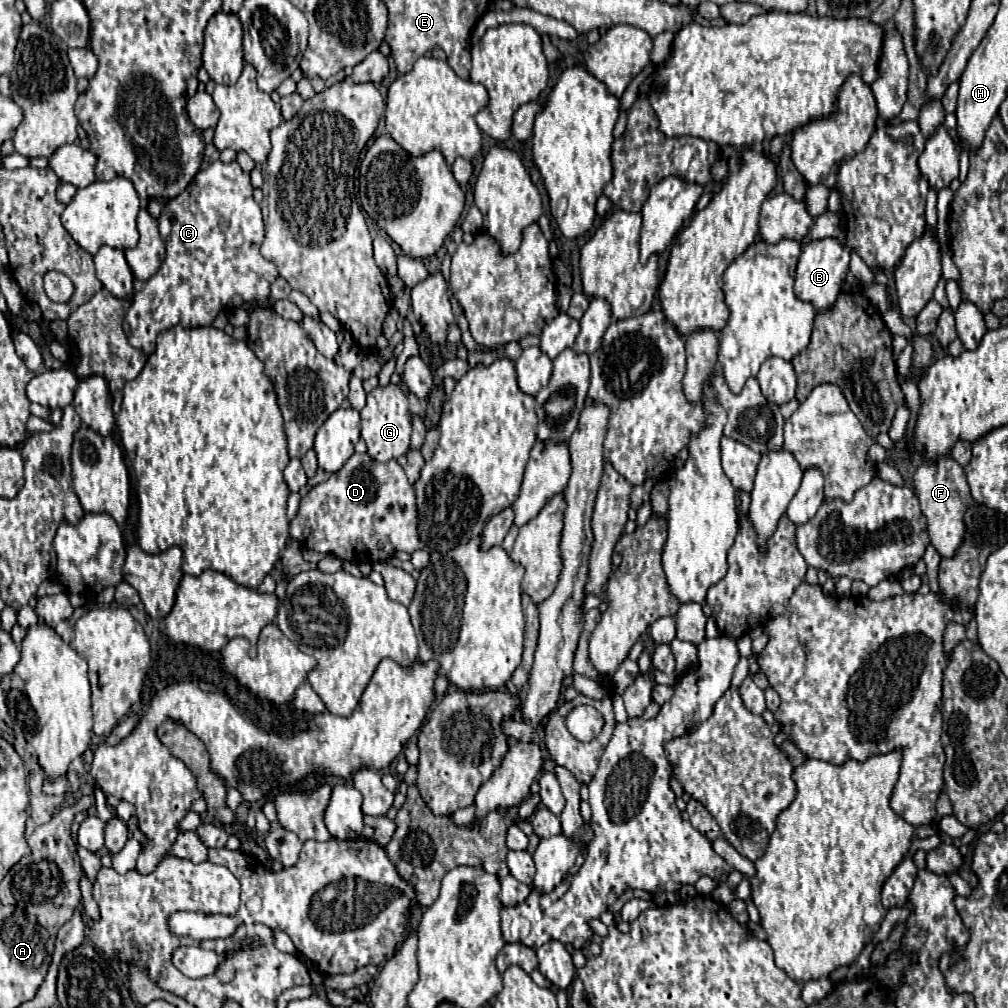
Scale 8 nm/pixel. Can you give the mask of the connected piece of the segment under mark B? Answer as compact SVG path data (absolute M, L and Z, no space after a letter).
M834 238L808 242L802 248L802 254L800 254L800 260L798 260L796 284L794 284L796 298L810 302L816 308L816 312L830 310L834 306L836 298L838 298L840 284L844 282L844 276L848 272L848 262L850 262L850 254L844 250L842 242L838 242Z

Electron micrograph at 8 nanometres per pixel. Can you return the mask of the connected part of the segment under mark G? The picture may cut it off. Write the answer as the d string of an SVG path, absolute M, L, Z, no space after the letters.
M388 384L386 388L374 388L368 394L366 406L360 410L360 434L368 446L368 456L376 462L388 462L404 456L410 450L410 432L412 424L406 394L394 384Z

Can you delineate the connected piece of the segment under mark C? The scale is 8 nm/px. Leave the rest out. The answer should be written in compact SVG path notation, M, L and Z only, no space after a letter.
M216 160L210 166L202 168L188 184L188 188L164 206L158 222L162 240L166 244L166 258L160 270L146 282L146 286L134 294L122 322L128 342L134 348L152 354L152 350L156 348L158 332L166 328L172 328L176 324L182 324L184 328L212 326L214 318L222 310L242 306L244 302L268 300L270 284L278 276L278 270L260 254L260 246L264 242L262 212L252 198L250 174L244 174L238 162L224 164Z

